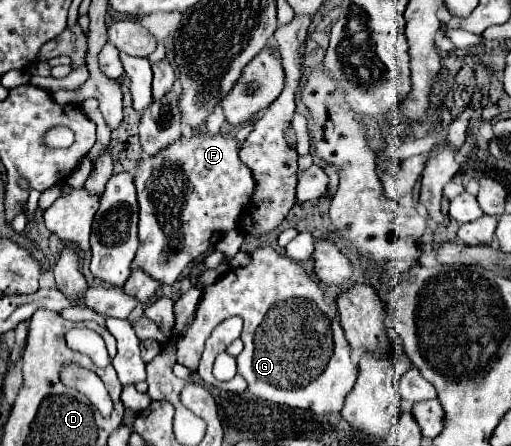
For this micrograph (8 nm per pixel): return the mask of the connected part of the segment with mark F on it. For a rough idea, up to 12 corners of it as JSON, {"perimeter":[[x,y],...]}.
{"perimeter":[[233,133],[139,161],[143,269],[173,285],[255,189]]}

